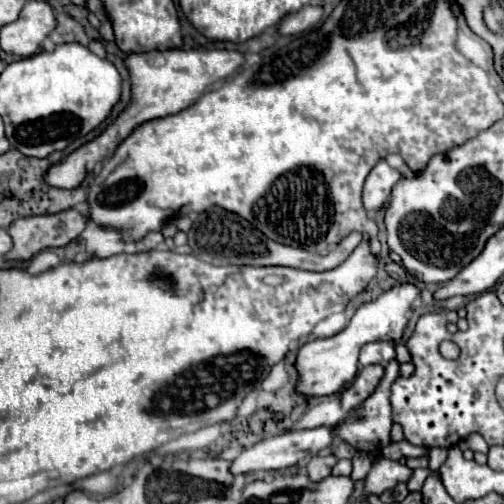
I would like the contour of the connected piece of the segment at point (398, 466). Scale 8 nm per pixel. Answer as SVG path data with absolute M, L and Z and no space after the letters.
M380 459L372 465L370 473L366 475L366 487L364 493L380 495L386 489L396 487L398 483L406 483L412 477L412 469L408 465L402 465L400 461L392 459Z

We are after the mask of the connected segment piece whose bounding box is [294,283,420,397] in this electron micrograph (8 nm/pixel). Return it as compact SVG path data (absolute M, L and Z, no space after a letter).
M402 283L398 287L392 287L390 291L382 293L376 301L364 303L352 317L350 325L326 339L314 339L300 347L296 355L296 371L298 371L298 383L296 393L306 397L316 395L332 395L346 387L346 383L352 383L352 379L358 373L358 351L362 345L370 341L400 341L402 331L408 323L408 311L412 309L414 301L420 297L418 289L414 285Z

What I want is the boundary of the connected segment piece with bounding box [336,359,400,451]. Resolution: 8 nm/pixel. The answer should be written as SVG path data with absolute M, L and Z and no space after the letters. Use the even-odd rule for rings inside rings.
M392 359L392 363L386 365L386 373L384 373L380 385L376 387L376 391L364 401L362 407L358 407L356 411L346 415L346 419L340 423L336 435L346 439L358 451L376 451L376 449L382 449L382 447L390 445L392 443L392 439L390 439L390 427L392 427L390 387L392 387L392 383L396 381L398 375L400 375L400 363L396 359Z

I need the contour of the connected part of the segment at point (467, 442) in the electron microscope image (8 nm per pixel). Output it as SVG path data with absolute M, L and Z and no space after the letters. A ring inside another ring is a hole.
M472 433L472 435L468 435L466 439L462 439L460 443L460 449L464 451L464 449L472 449L472 451L482 451L482 453L486 453L488 451L488 445L486 445L486 441L478 435L478 433Z

